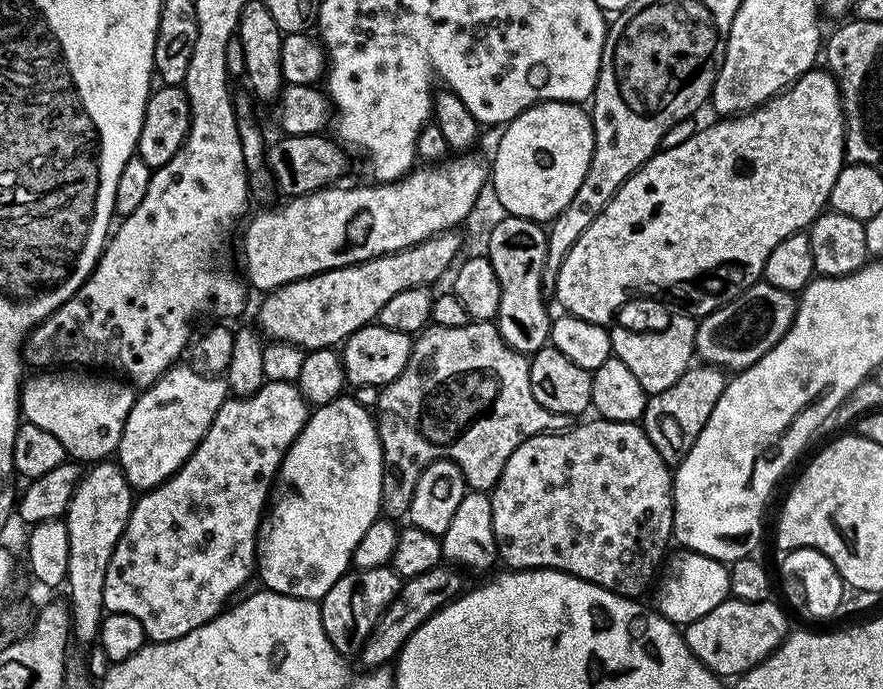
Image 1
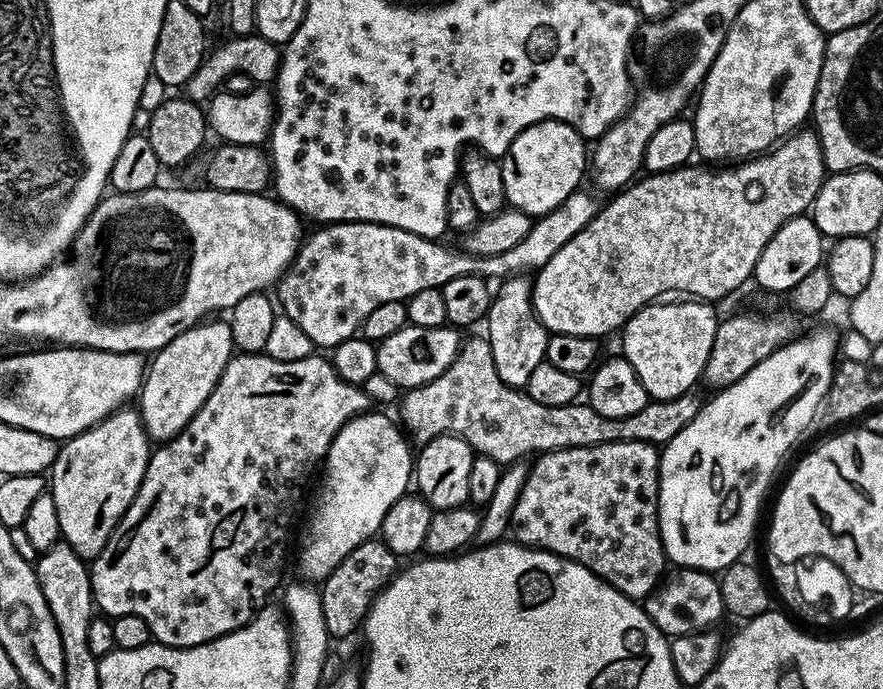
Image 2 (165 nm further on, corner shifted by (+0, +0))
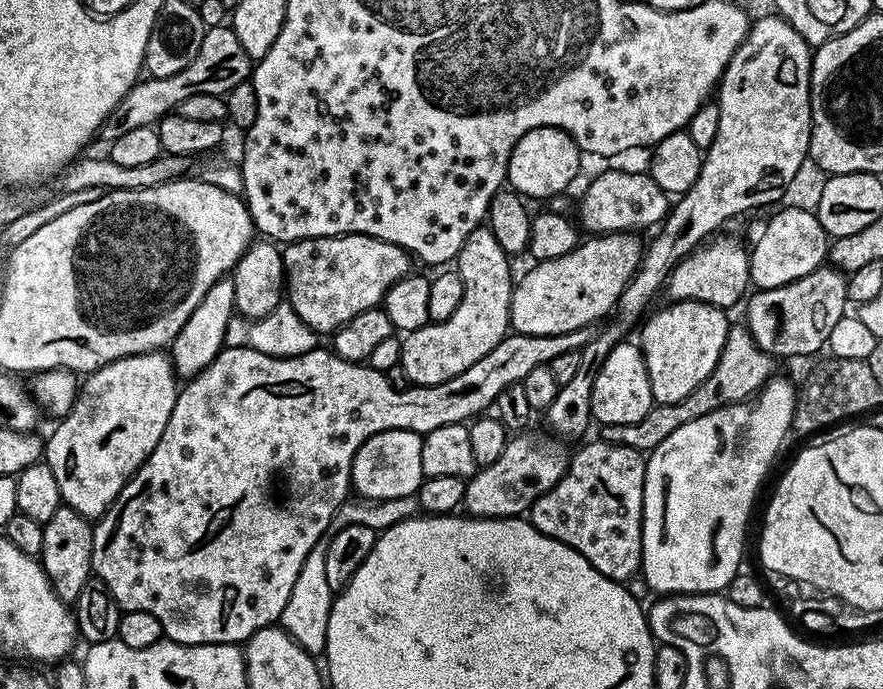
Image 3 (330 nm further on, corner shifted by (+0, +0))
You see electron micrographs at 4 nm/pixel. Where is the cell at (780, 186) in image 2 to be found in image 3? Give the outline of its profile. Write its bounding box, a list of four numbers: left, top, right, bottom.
[511,232,642,334]

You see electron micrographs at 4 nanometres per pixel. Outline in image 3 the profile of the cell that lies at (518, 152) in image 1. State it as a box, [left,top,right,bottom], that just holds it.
[507,128,582,202]

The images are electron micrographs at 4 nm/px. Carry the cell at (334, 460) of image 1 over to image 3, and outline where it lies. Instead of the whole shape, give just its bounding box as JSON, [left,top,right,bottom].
[351,428,425,500]

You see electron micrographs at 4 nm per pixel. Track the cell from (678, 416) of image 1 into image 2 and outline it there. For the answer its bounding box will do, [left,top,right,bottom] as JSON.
[702,310,801,389]

